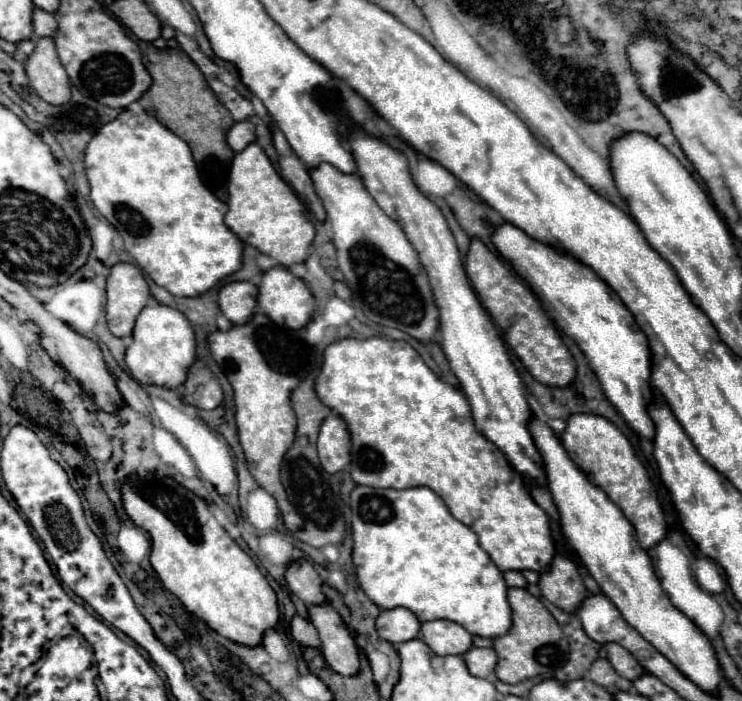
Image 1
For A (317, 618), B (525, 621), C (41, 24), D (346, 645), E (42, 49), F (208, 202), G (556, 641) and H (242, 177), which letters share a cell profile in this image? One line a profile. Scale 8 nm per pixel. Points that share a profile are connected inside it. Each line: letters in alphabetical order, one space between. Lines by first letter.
A D
B G
C
E
F
H

